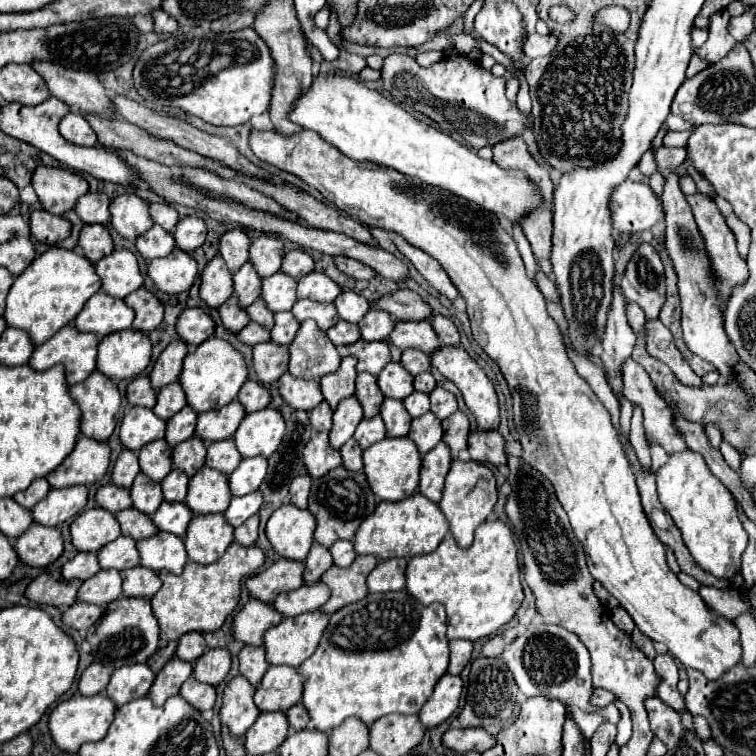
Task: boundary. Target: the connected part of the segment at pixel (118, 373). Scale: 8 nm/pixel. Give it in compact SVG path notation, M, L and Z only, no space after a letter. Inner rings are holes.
M125 329L103 337L97 347L97 371L111 381L137 377L151 361L151 341L147 335Z

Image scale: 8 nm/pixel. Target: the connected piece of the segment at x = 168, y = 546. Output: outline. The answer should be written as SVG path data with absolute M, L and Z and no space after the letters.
M159 531L157 535L137 541L137 551L141 557L141 567L151 571L167 569L173 575L181 575L183 565L187 563L187 553L183 539Z

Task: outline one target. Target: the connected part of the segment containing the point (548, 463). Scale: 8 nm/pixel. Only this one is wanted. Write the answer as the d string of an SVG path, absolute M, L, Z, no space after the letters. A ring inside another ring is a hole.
M305 129L291 137L283 137L277 131L251 131L249 145L255 157L275 165L281 171L293 173L309 187L317 189L339 211L359 219L367 227L401 235L413 247L419 247L441 263L467 303L473 339L499 365L507 381L513 397L513 423L523 447L523 459L553 483L555 495L569 515L575 537L583 545L591 575L605 585L605 589L619 601L619 605L633 617L635 625L649 639L667 647L667 651L685 667L701 671L711 681L717 681L723 673L735 667L741 661L739 629L733 621L715 613L697 591L685 587L667 567L665 545L657 539L647 515L643 513L635 475L617 443L619 439L615 439L609 411L603 407L603 403L599 403L589 383L575 371L571 359L567 357L561 331L545 309L545 297L527 277L517 245L503 229L499 219L495 219L495 215L489 211L471 207L471 203L465 199L455 199L455 195L449 191L427 187L425 183L407 179L389 167L379 167L375 163L355 163L341 151L335 151L335 147L325 143L321 135L315 135L315 131Z

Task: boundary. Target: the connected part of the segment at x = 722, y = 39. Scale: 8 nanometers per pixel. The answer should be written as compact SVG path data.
M727 11L715 13L711 17L711 25L709 25L709 39L695 53L701 55L701 57L705 57L705 59L709 59L709 61L713 61L713 63L717 63L719 59L723 59L735 47L735 43L737 43L729 35L727 25L729 25L729 13Z

